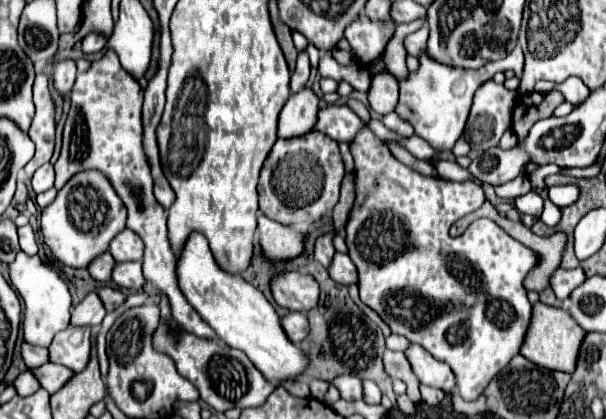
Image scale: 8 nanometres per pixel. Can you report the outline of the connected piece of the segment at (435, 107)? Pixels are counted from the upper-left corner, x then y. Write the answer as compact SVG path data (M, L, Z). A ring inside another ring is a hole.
M516 46L506 60L502 62L490 62L482 70L462 70L452 66L442 66L428 58L428 54L422 54L420 58L420 70L416 74L410 74L408 80L400 80L400 102L398 102L398 114L406 118L418 136L422 136L438 154L452 152L458 138L464 134L464 126L468 120L468 112L472 106L474 92L488 82L496 72L502 70L514 70L516 78L522 78L524 70L524 52L520 46Z

